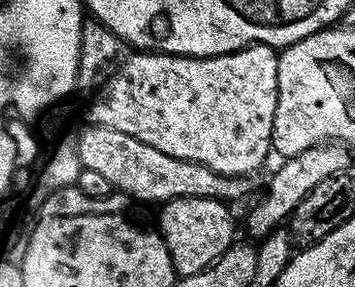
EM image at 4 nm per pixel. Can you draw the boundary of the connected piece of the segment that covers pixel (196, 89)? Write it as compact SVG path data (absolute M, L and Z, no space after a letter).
M92 19L80 35L76 89L88 93L84 113L93 125L134 135L174 159L202 163L227 177L248 177L273 152L274 111L278 103L278 53L270 45L248 45L217 57L179 57L132 48Z

